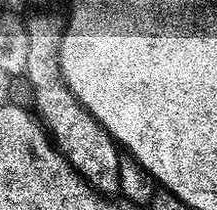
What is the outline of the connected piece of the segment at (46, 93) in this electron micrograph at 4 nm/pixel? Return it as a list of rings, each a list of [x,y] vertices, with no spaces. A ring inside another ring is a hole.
[[[49,19],[45,23],[32,23],[29,31],[29,60],[25,62],[25,80],[31,84],[31,97],[35,100],[34,112],[47,130],[59,154],[73,166],[97,193],[119,193],[120,146],[101,127],[89,110],[69,91],[61,75],[59,47],[62,28]]]

